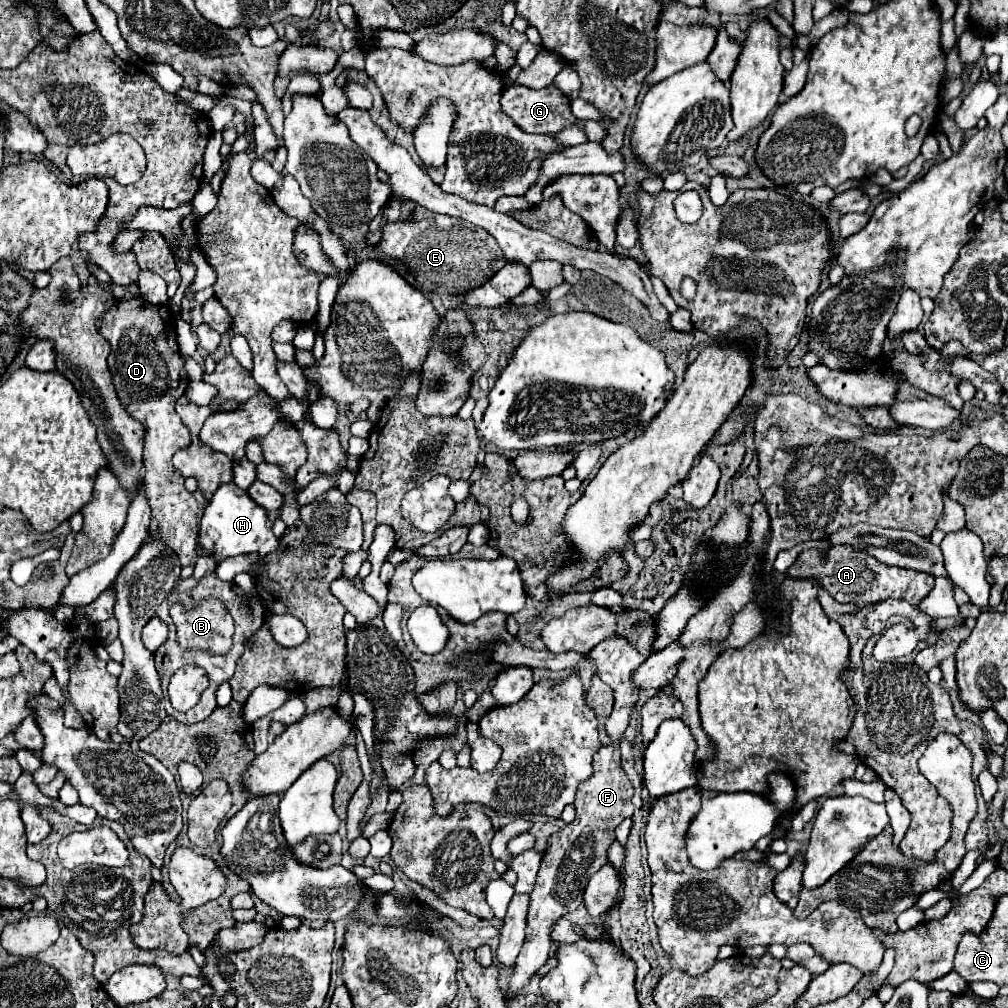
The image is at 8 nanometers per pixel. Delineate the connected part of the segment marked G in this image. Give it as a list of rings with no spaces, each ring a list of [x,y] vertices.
[[[511,81],[501,97],[501,109],[527,133],[559,133],[565,127],[571,127],[577,119],[571,113],[571,101],[555,85],[545,89],[529,89],[525,85]]]

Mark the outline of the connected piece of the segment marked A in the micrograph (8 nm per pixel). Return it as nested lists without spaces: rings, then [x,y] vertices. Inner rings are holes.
[[[829,547],[829,549],[805,549],[797,561],[787,571],[791,577],[817,577],[819,583],[841,603],[855,603],[855,605],[869,605],[877,603],[881,599],[897,597],[907,599],[913,605],[919,605],[919,601],[933,589],[933,575],[925,575],[913,569],[901,569],[883,565],[877,559],[871,559],[871,555],[865,555],[865,551],[853,551],[851,547]]]

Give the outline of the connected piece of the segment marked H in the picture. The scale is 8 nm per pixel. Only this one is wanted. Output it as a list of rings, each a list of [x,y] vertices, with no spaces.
[[[235,483],[221,485],[213,499],[209,501],[205,515],[201,519],[201,531],[199,531],[199,543],[203,545],[205,551],[213,551],[215,557],[199,557],[195,565],[195,573],[189,579],[183,579],[175,585],[177,593],[187,593],[189,589],[195,587],[197,579],[217,567],[217,559],[221,557],[231,557],[231,555],[267,555],[273,551],[273,547],[278,547],[279,539],[275,539],[271,531],[271,521],[267,519],[267,511],[259,507],[247,491],[241,491]]]

